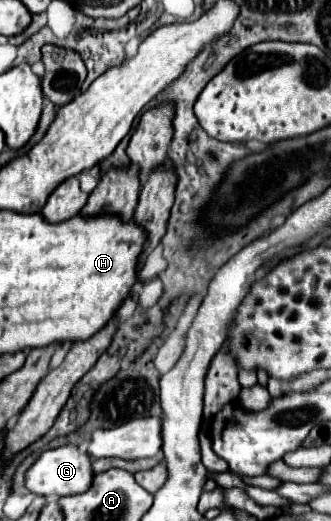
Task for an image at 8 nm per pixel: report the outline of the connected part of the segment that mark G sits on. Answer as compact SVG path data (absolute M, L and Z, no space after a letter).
M72 444L46 450L26 472L26 488L40 496L54 496L54 494L70 496L70 494L86 492L86 488L90 488L90 480L94 480L94 472L90 472L90 464L92 458Z

